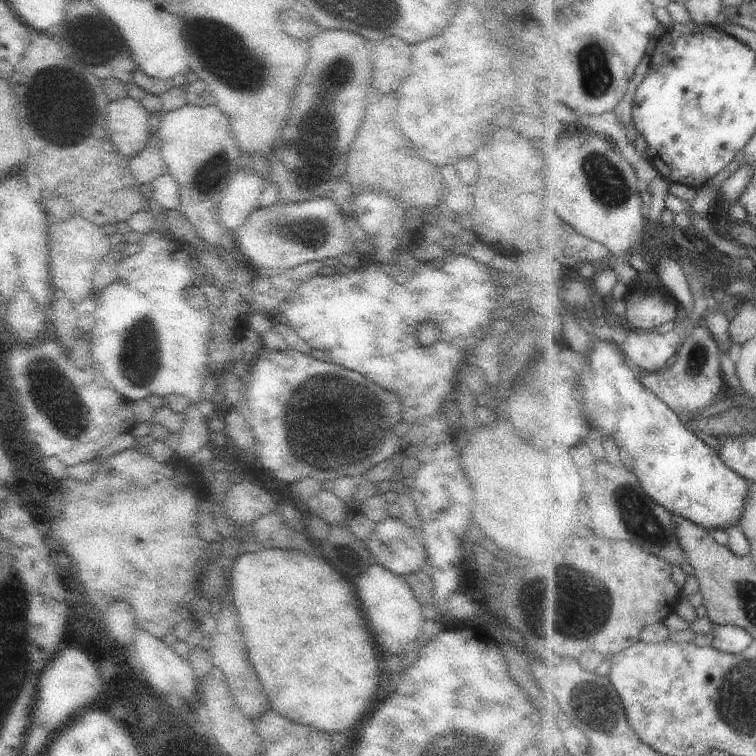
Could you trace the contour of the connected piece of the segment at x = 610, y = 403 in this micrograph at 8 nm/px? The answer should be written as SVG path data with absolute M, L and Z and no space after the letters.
M610 318L610 323L602 328L603 333L612 334L612 341L600 338L603 333L594 332L594 335L589 332L580 333L576 327L568 337L588 358L586 368L580 374L580 388L584 394L582 400L584 400L586 414L588 418L592 416L594 420L594 429L600 429L601 438L614 438L614 442L620 448L620 462L634 472L634 476L642 482L646 494L656 500L660 506L705 529L728 530L734 527L734 524L739 525L744 517L744 506L747 506L748 498L751 497L748 482L724 462L718 449L708 446L693 430L689 431L684 426L685 421L681 416L672 410L654 390L650 390L644 384L643 373L632 366L624 350L618 349L614 344L616 342L620 345L623 335L618 322Z

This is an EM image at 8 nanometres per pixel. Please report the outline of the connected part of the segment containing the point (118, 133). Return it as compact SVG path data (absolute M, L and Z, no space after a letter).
M129 95L109 102L106 117L109 136L116 148L129 159L144 150L148 144L152 133L149 119L149 112L144 108L144 105Z

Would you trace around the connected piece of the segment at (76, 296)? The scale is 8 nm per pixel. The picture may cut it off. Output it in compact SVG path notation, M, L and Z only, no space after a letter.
M80 214L66 222L50 220L49 257L55 288L62 290L73 304L79 304L96 294L95 272L113 248L115 246L108 235L102 232L102 228L98 228Z

